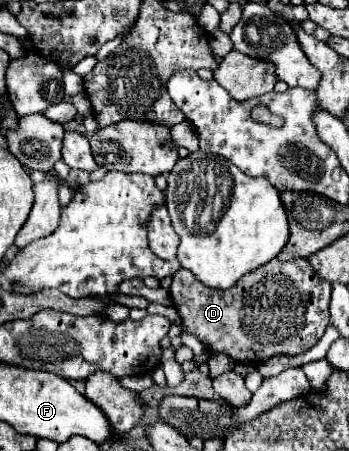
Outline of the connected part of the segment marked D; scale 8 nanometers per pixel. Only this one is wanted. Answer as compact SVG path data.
M273 259L259 271L243 275L231 291L211 291L191 271L181 269L173 277L169 293L187 331L211 351L225 353L235 361L261 363L273 355L305 353L323 337L329 325L331 287L315 275L307 259L287 263Z

